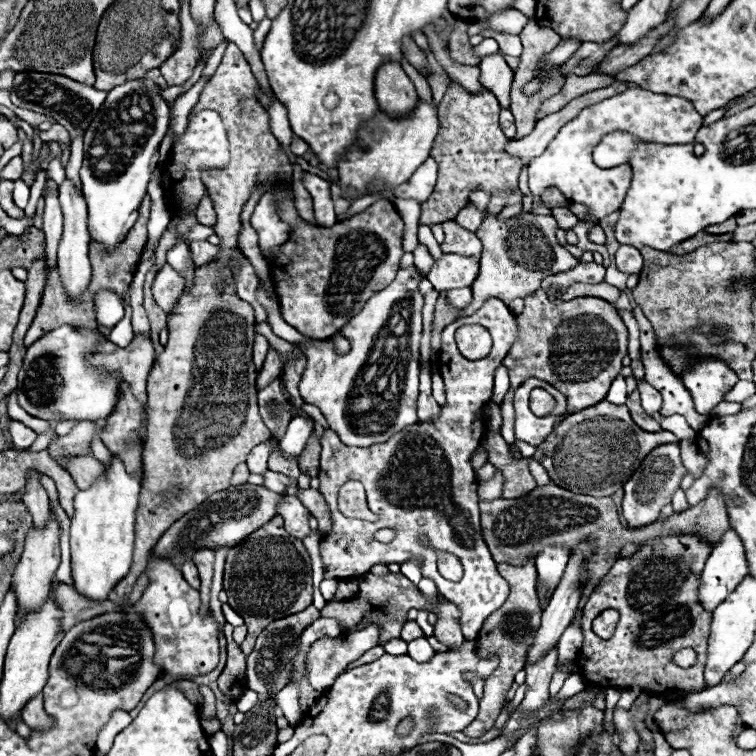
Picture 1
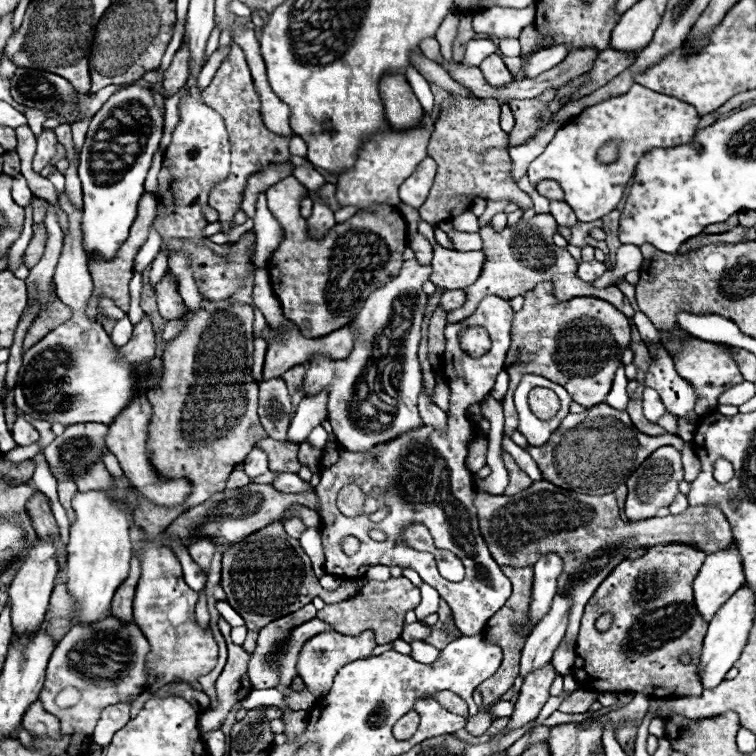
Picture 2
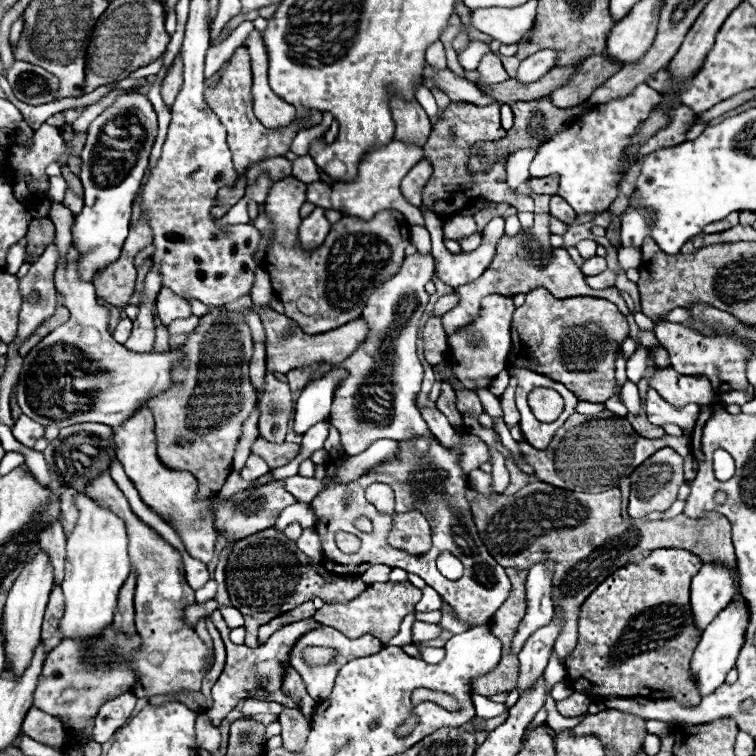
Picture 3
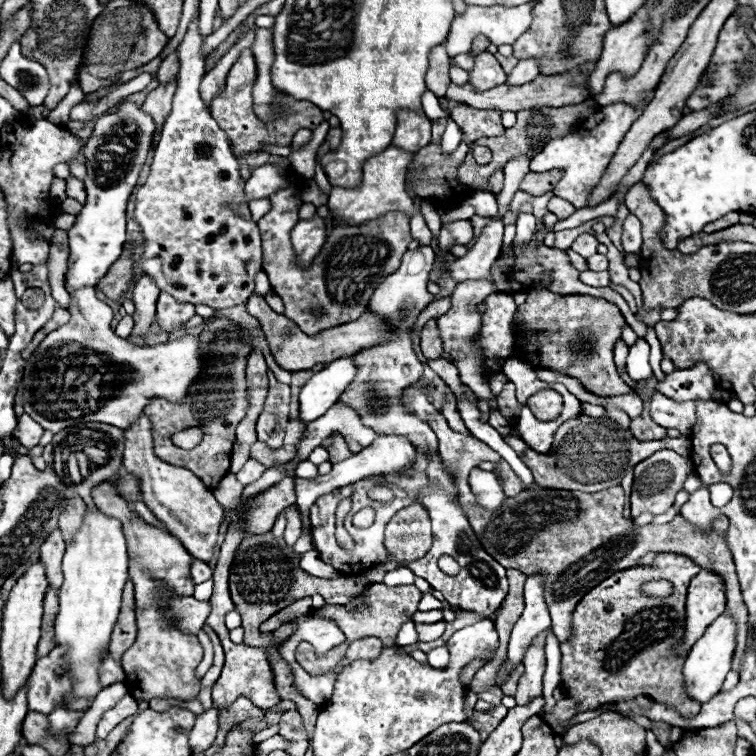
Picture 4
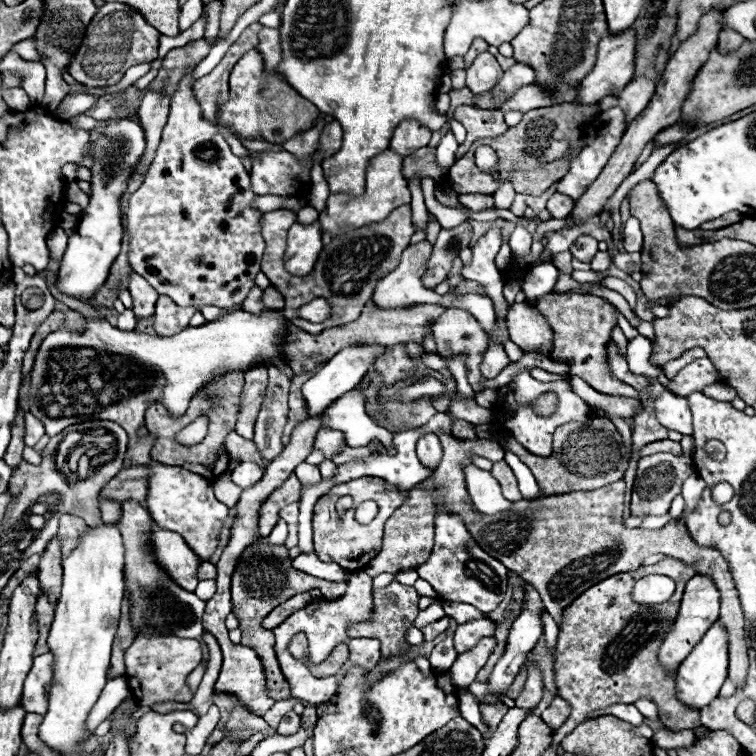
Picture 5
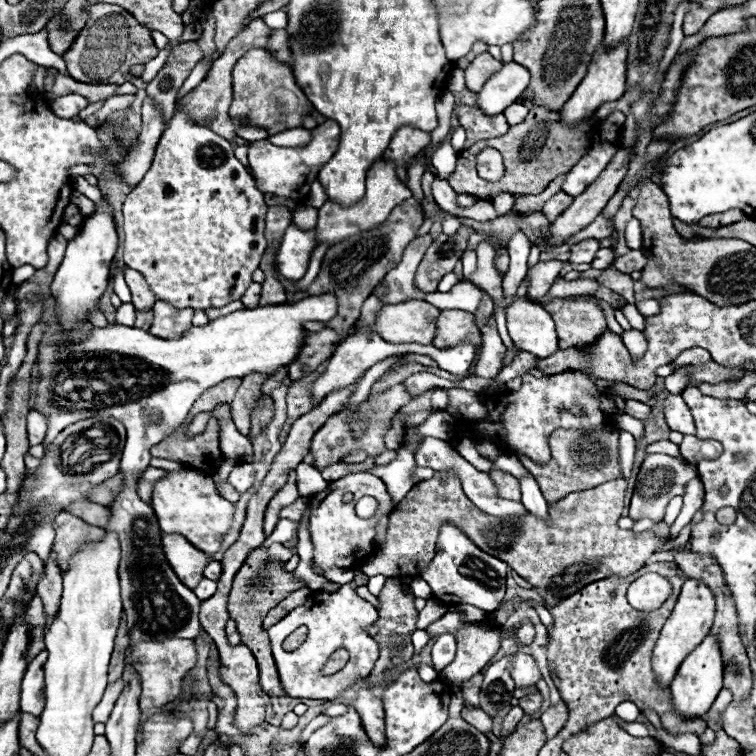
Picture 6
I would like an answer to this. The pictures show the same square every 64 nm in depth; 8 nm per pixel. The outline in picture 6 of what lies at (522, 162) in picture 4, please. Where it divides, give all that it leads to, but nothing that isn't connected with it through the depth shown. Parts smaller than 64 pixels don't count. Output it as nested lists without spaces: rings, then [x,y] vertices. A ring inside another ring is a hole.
[[[502,192],[502,194],[498,194],[498,196],[492,198],[492,204],[494,204],[494,208],[496,208],[500,214],[506,214],[506,212],[512,210],[514,194],[510,194],[510,192]]]

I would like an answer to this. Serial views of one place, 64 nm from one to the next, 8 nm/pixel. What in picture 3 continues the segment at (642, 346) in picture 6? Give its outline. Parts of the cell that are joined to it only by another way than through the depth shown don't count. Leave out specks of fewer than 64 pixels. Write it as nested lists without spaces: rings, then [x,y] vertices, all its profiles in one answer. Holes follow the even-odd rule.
[[[642,348],[642,350],[634,352],[634,356],[628,360],[628,366],[626,366],[628,380],[638,382],[644,376],[644,372],[646,372],[646,356],[648,356],[648,348]]]

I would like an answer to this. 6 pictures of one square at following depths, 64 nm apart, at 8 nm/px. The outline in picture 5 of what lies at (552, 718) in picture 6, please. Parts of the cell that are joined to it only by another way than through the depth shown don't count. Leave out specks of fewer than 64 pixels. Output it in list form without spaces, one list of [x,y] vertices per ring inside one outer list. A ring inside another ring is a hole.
[[[554,698],[552,704],[542,712],[542,720],[552,728],[552,732],[560,728],[560,724],[564,724],[568,716],[570,716],[570,704],[562,698]]]

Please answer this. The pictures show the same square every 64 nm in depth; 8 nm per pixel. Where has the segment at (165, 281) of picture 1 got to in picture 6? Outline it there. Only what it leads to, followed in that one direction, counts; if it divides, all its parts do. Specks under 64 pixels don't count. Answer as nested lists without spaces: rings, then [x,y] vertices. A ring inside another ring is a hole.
[[[156,300],[150,332],[154,336],[164,336],[168,340],[182,336],[182,332],[192,326],[192,316],[194,316],[192,308],[174,308],[164,300]]]

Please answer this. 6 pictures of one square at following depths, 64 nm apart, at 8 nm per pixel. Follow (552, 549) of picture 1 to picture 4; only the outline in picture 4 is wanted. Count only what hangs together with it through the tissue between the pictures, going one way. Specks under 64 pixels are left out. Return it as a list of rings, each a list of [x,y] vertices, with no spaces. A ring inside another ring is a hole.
[[[534,574],[526,580],[526,586],[524,586],[526,606],[524,606],[520,620],[512,628],[508,660],[502,664],[502,668],[498,672],[500,680],[504,680],[516,664],[520,664],[520,660],[522,660],[528,644],[534,640],[534,636],[538,636],[542,630],[552,626],[550,612],[548,612],[546,600],[544,600],[544,580],[546,580],[544,574]]]

